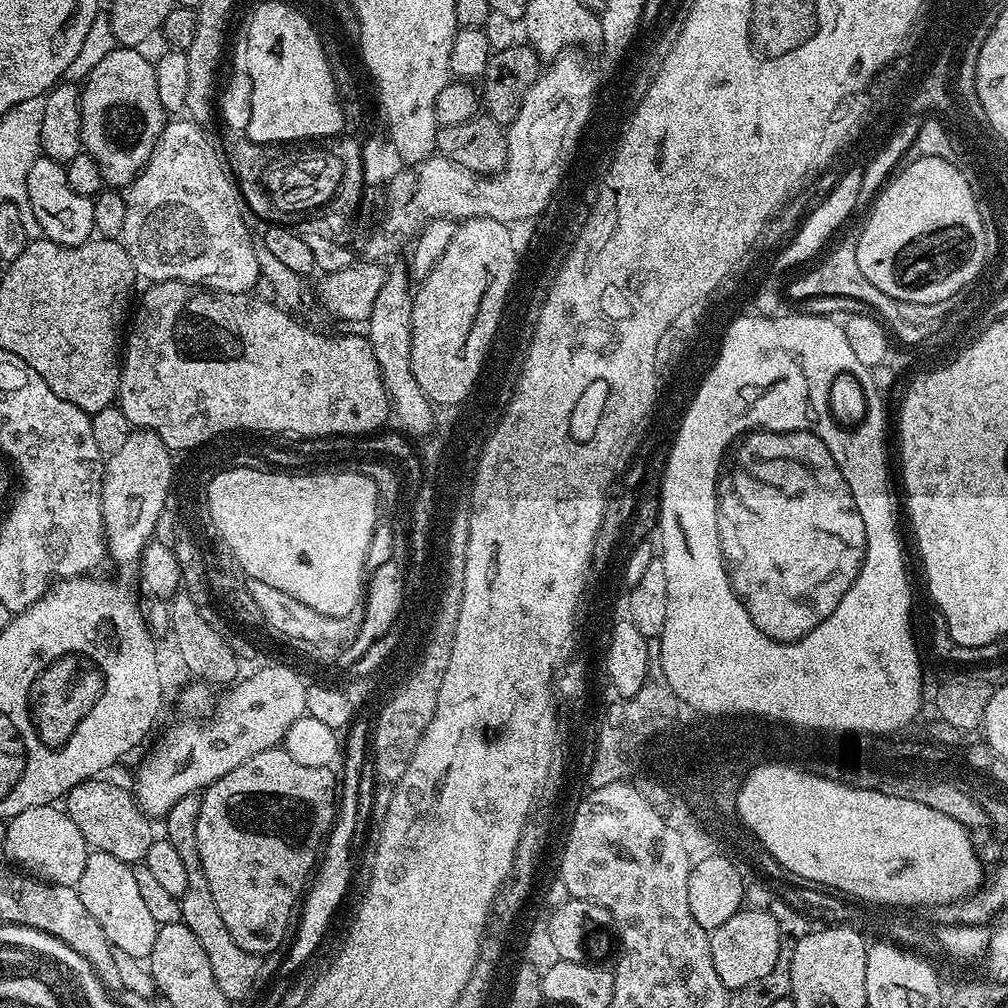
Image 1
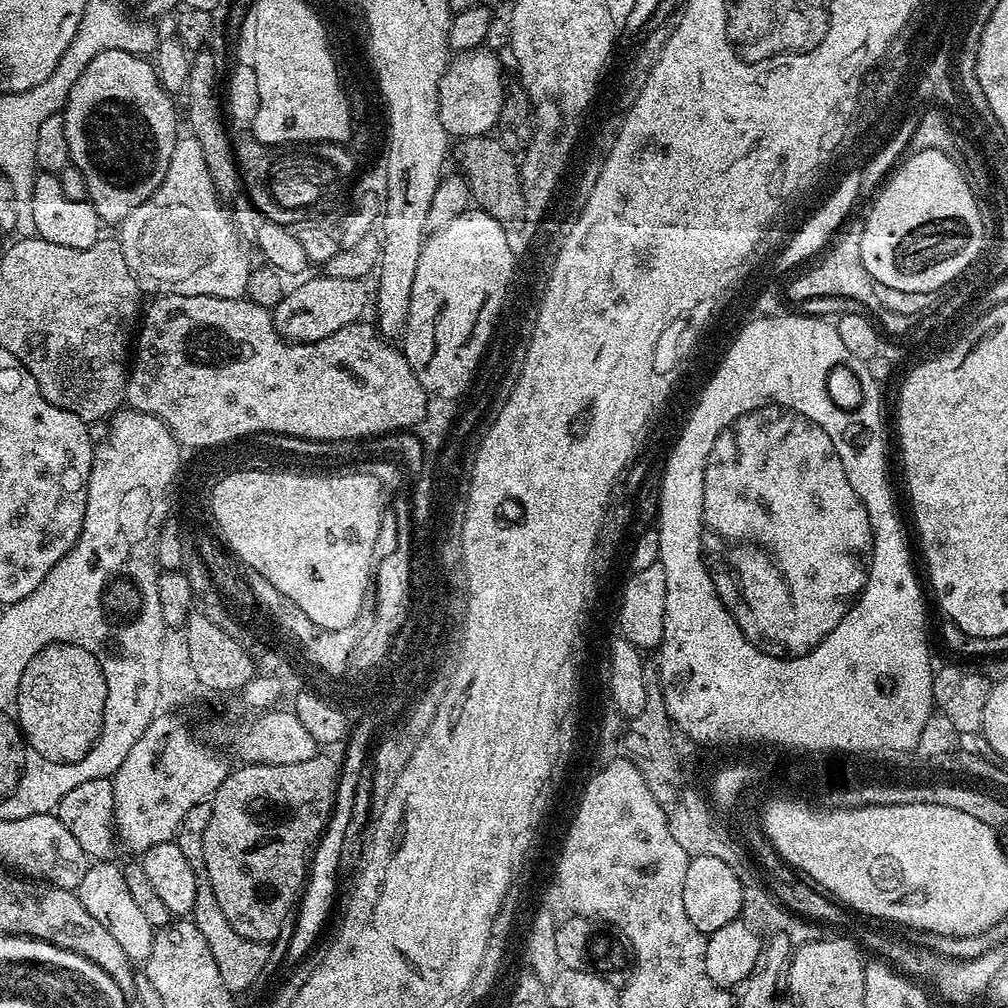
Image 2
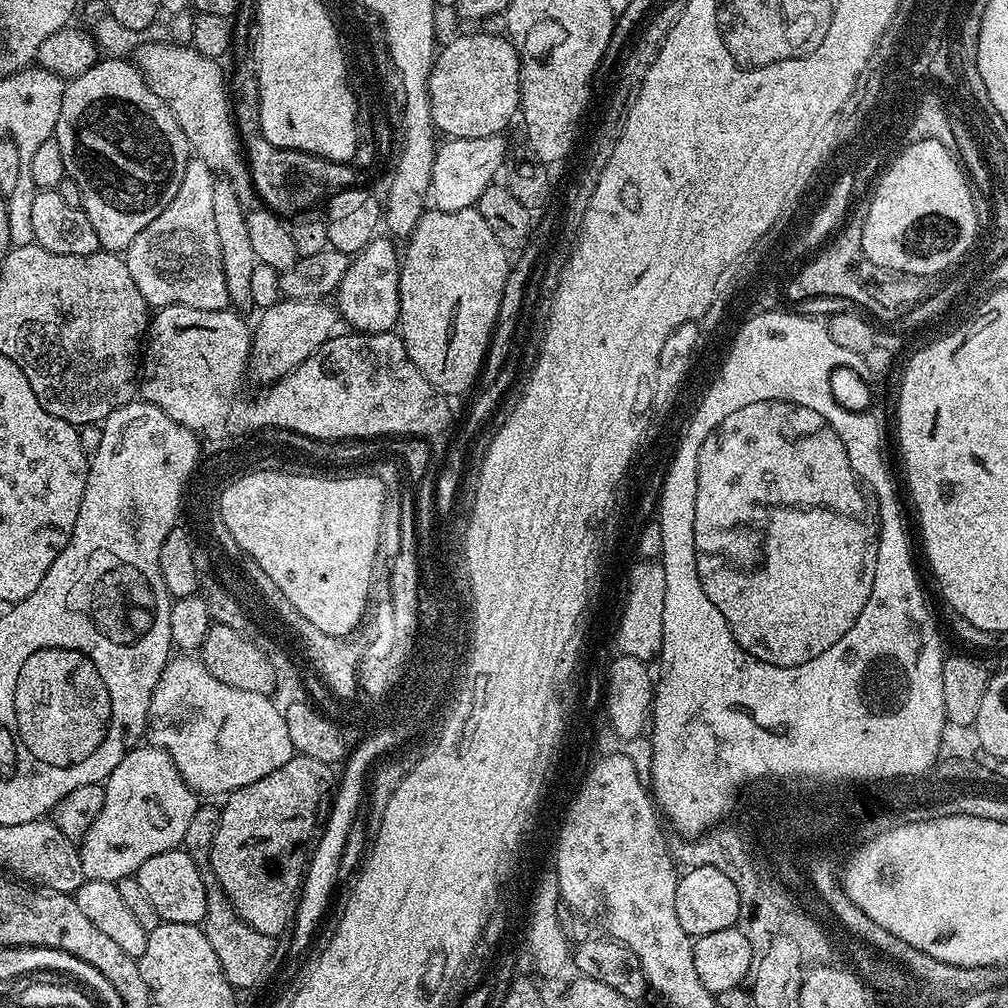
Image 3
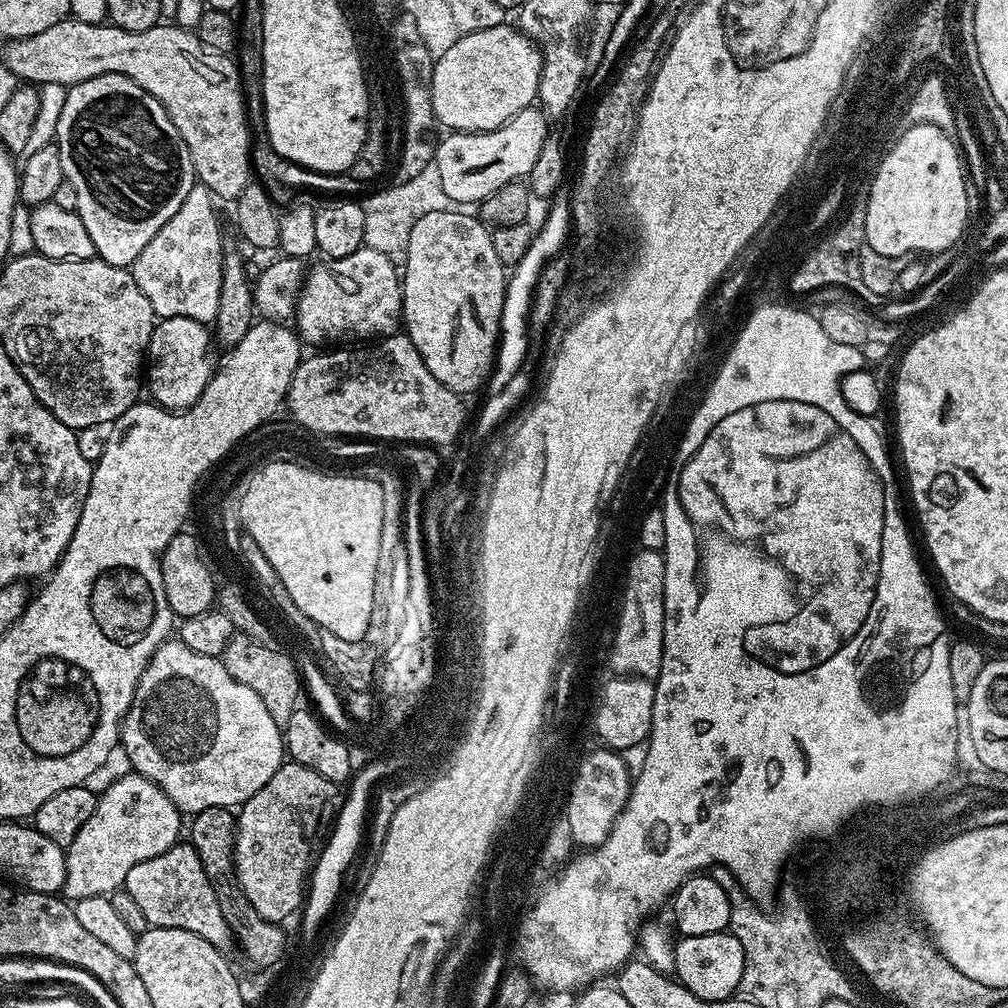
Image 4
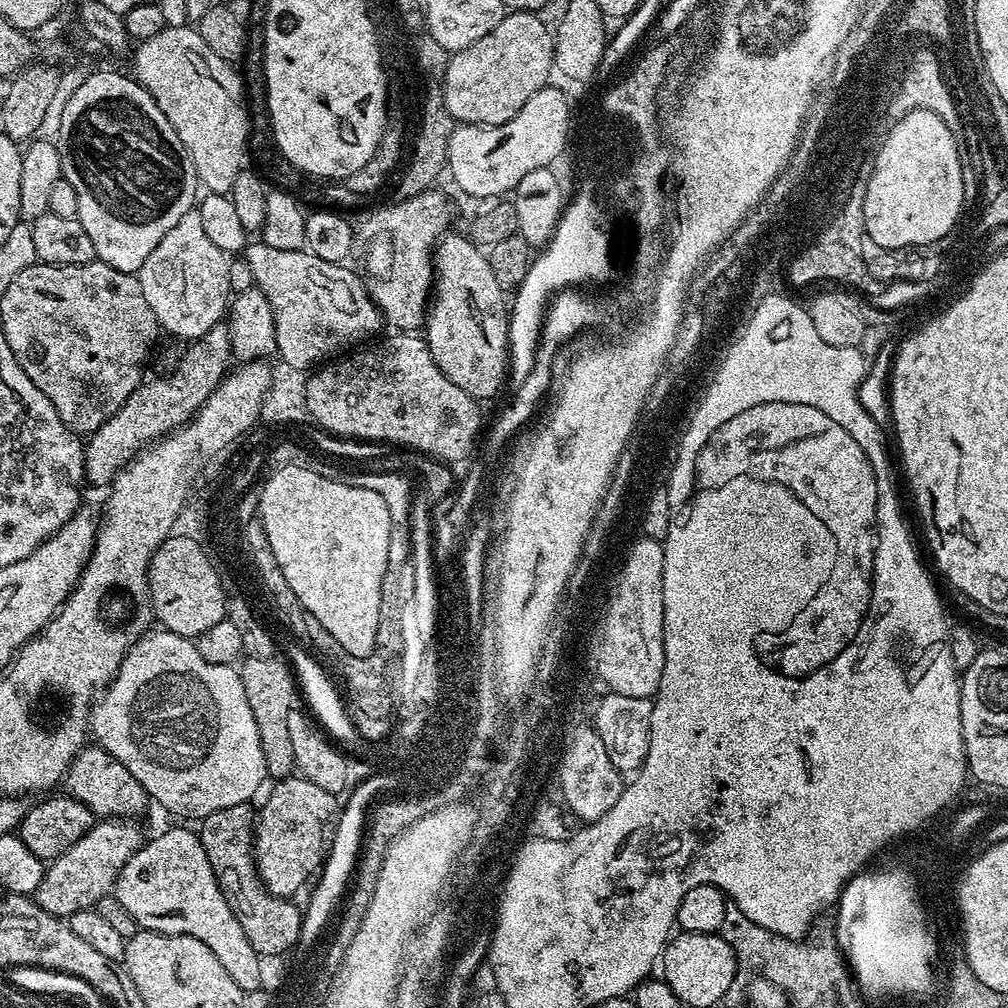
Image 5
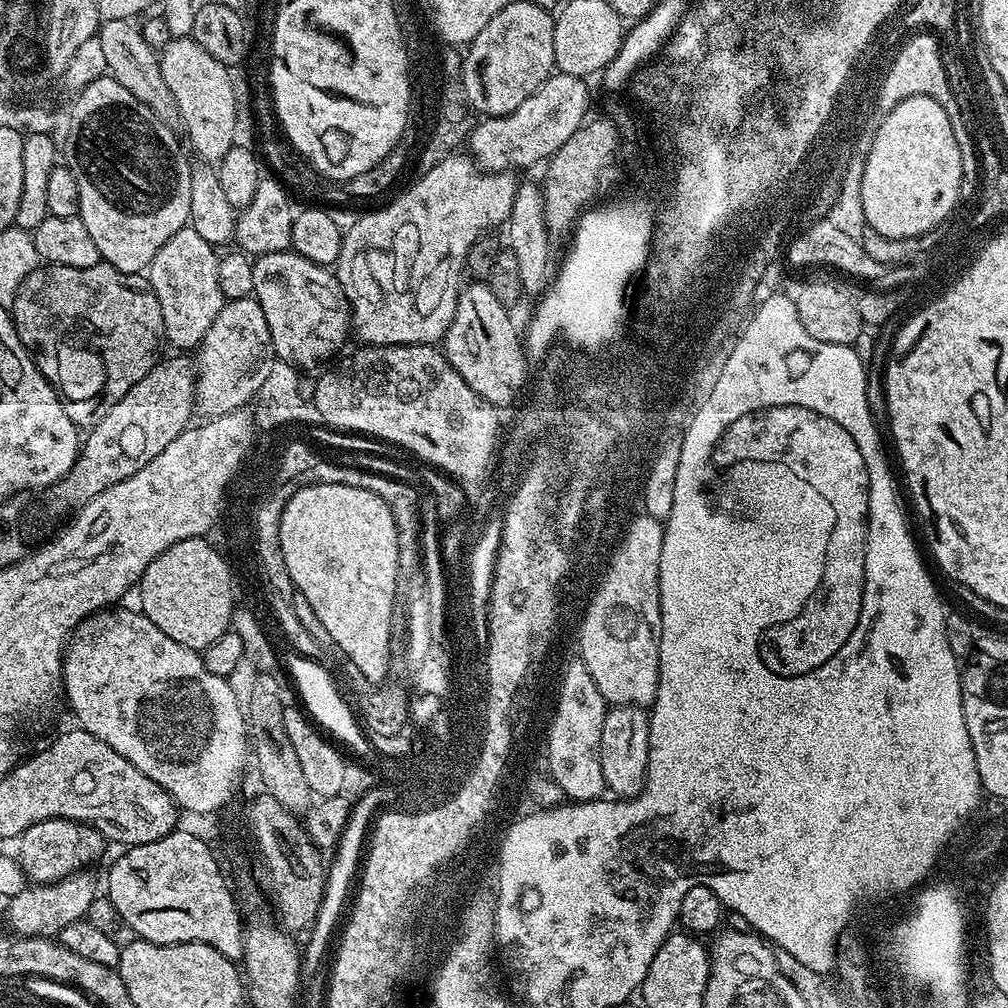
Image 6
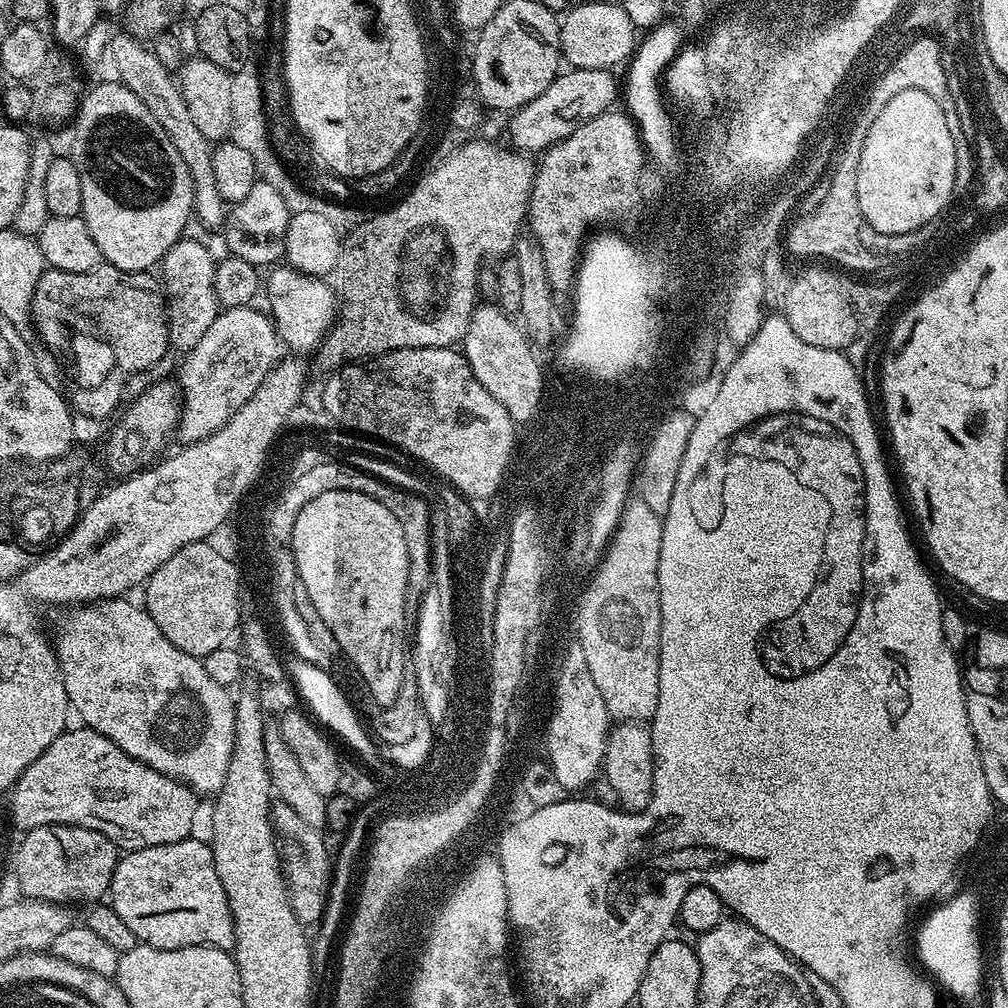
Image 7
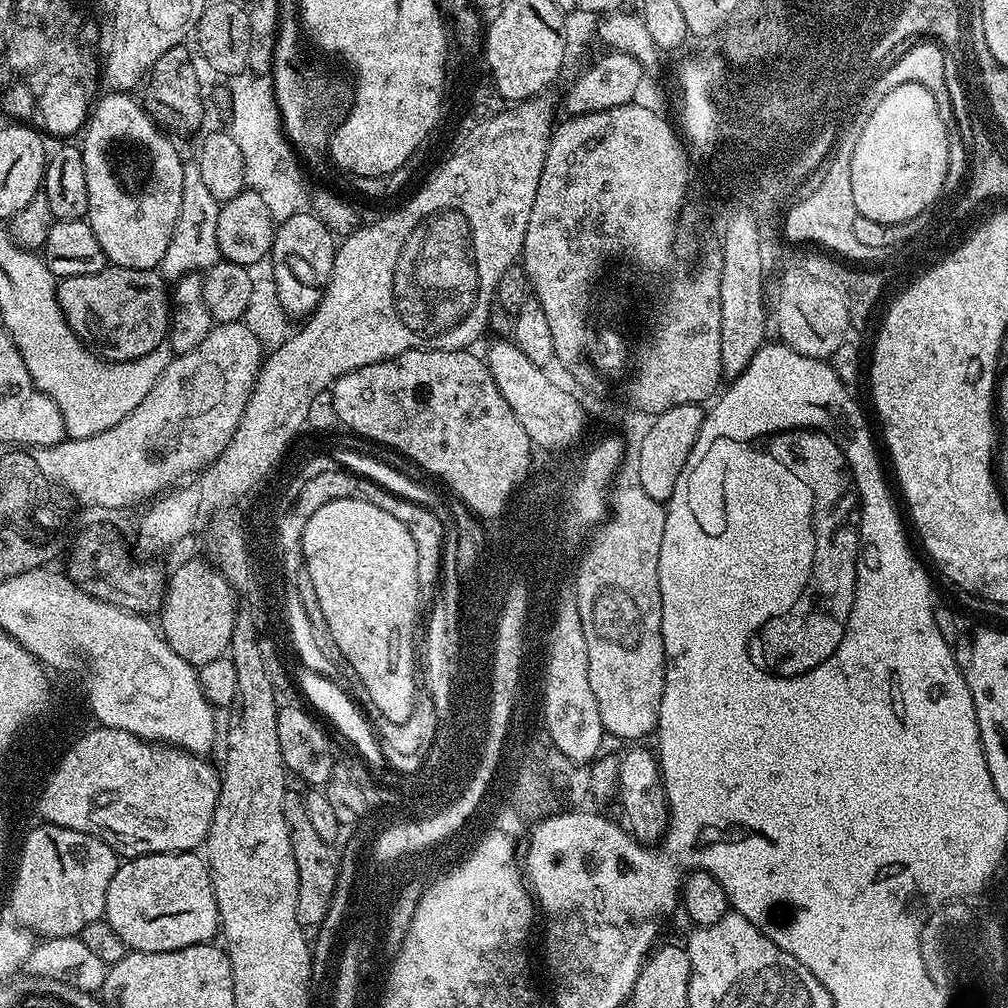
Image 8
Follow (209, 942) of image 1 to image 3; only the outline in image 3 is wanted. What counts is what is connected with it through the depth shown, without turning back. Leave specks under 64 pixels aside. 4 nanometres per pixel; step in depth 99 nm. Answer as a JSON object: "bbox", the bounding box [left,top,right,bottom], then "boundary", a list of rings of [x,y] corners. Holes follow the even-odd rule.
{"bbox":[182,803,268,984],"boundary":[[[201,803],[196,809],[194,818],[190,818],[190,827],[186,829],[186,838],[182,848],[183,851],[190,854],[190,858],[194,858],[194,862],[200,868],[202,886],[206,890],[206,914],[202,927],[215,956],[220,963],[224,964],[224,969],[232,981],[235,981],[236,984],[251,984],[260,975],[260,969],[264,968],[265,960],[268,960],[268,936],[266,934],[258,936],[256,930],[236,915],[230,898],[224,893],[214,874],[212,843],[214,842],[214,834],[218,830],[220,808],[216,806],[211,808],[208,804],[211,803]]]}

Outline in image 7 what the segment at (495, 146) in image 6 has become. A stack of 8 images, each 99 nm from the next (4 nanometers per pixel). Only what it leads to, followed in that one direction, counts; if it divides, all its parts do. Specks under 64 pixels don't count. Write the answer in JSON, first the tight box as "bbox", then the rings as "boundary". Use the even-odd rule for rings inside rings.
{"bbox":[510,68,618,154],"boundary":[[[607,68],[561,71],[556,80],[550,82],[542,94],[538,94],[538,98],[511,113],[510,123],[515,127],[510,135],[511,143],[521,151],[540,154],[559,140],[565,140],[579,124],[609,111],[615,105],[612,103],[618,100],[618,84],[616,88],[616,80],[611,74]]]}

